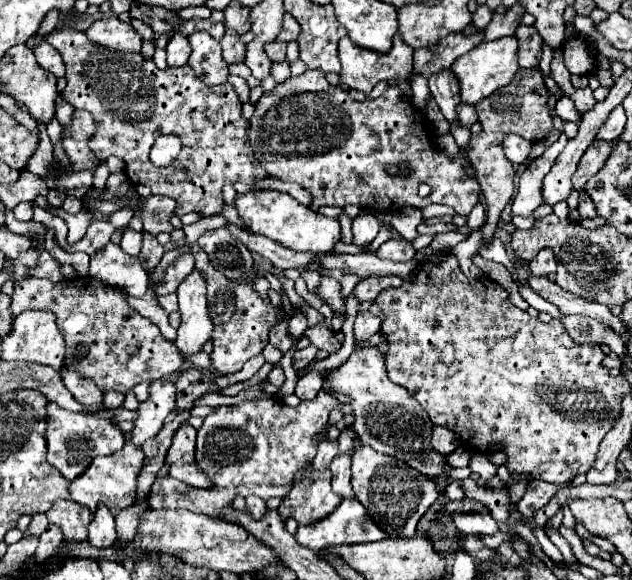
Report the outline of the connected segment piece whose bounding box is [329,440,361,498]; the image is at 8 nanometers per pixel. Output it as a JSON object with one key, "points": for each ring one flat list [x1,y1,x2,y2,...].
{"points":[[355,440,355,446,347,452,347,454,339,454,339,456,335,456,333,458,333,462,331,462,331,472,333,472,333,480,331,480,331,484,333,484,333,490,335,490,335,494,339,494,341,498,355,498,355,494,353,494,353,488,351,488,351,452,355,450,355,448,359,448,361,446,361,442,359,440]]}

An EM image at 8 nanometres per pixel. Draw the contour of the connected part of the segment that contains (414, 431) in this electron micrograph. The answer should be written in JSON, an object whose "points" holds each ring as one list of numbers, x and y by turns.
{"points":[[373,346,361,352,353,352,345,364,327,372,323,380,331,386,333,394,347,396,353,408,353,430,357,432,363,444,369,444,373,450,381,454,395,456,415,468,425,476,443,476,443,466,447,464,445,456,437,454,429,440,431,440,431,420,423,406,407,392,407,388,393,384,387,378,383,354]]}

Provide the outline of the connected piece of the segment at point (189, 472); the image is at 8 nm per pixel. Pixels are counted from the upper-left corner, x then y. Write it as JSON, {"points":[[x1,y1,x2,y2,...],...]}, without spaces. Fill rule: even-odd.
{"points":[[183,422,173,436,173,442,165,454,165,464,169,476,189,486,209,488,211,480,195,466,195,428,189,422]]}

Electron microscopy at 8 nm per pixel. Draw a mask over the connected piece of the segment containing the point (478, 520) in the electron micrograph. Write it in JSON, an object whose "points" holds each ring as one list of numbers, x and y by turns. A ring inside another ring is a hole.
{"points":[[453,514,455,526,465,534,492,535,498,531,498,525,491,515,481,514]]}

